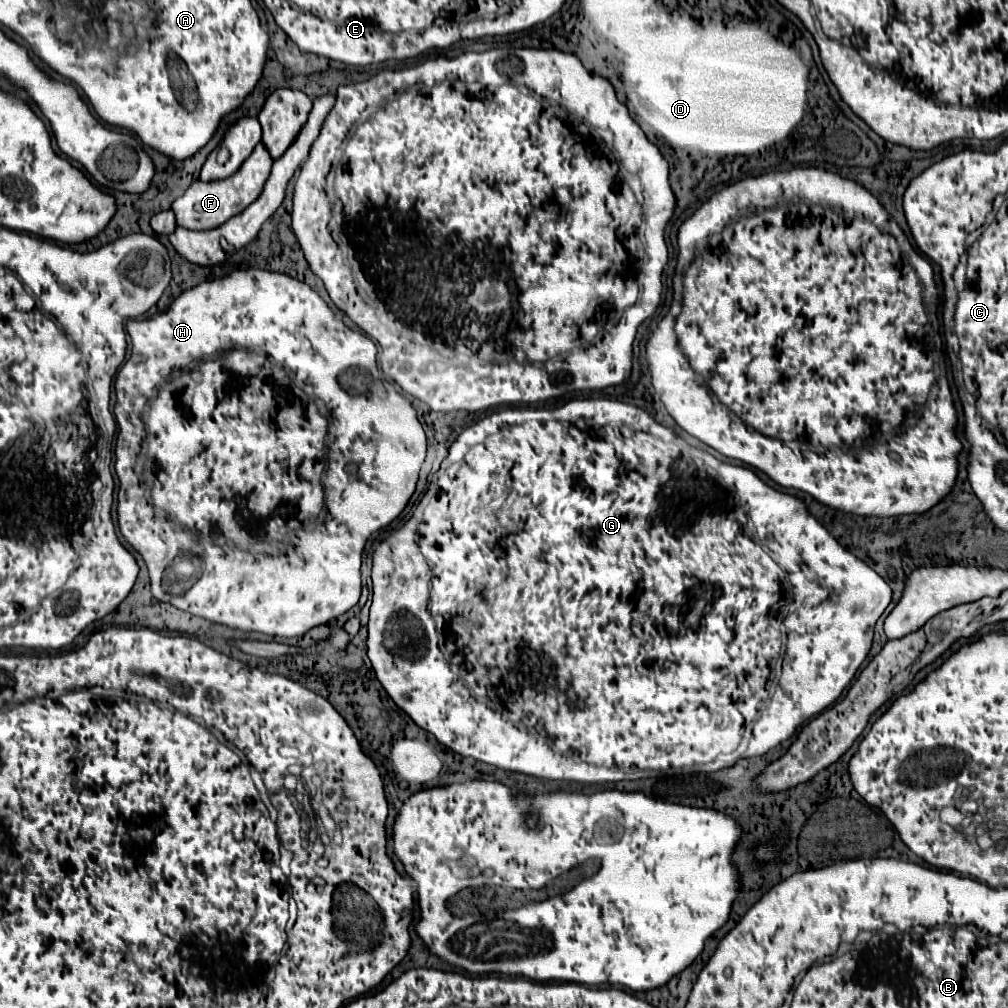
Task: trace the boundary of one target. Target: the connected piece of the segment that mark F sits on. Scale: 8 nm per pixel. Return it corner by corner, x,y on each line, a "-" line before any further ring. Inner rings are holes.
259,142
251,152
251,156
239,166
239,172
235,172
235,176
229,176
227,180
217,180
217,182
195,180
187,188
187,192
181,198
177,198
171,206
171,210
177,216
177,226
191,228
191,230
207,230
207,228
221,226
231,216
245,210
261,194
263,184
271,172
271,164
273,164
271,154
267,152
265,144

